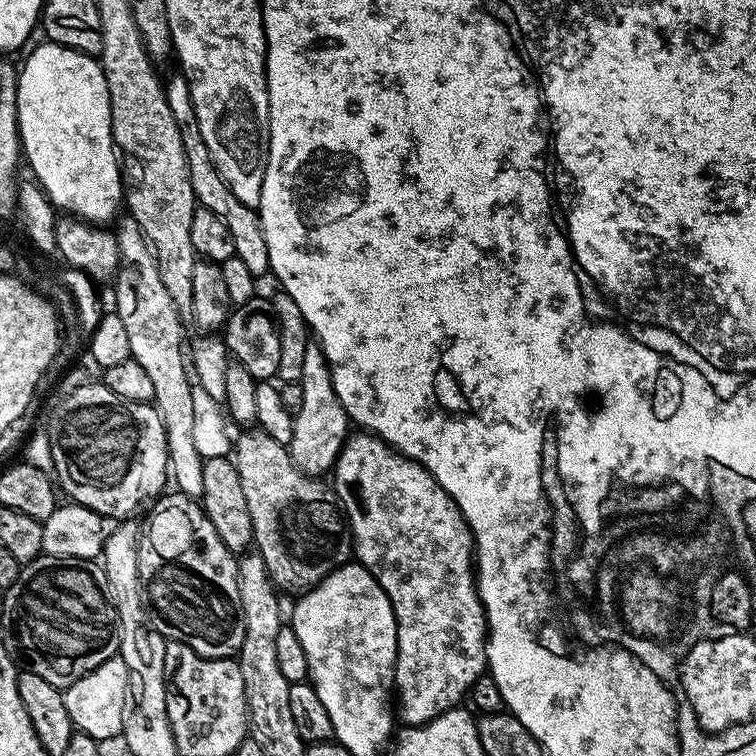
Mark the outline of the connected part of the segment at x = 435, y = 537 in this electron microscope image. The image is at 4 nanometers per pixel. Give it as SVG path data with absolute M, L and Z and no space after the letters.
M363 430L349 435L344 441L344 447L340 450L340 456L336 459L334 477L336 476L336 488L334 484L334 496L338 501L345 517L347 527L354 545L354 556L374 579L378 586L382 586L384 593L390 598L396 629L398 630L398 646L396 647L396 662L394 665L394 712L399 723L404 726L415 726L428 724L442 713L448 712L451 708L461 703L460 699L471 693L472 686L479 676L485 675L488 663L488 650L486 647L486 617L484 605L480 603L480 593L476 591L476 577L474 575L474 541L471 532L468 531L468 524L464 521L464 515L460 513L456 503L442 490L442 486L430 475L416 460L409 460L395 448L385 444Z

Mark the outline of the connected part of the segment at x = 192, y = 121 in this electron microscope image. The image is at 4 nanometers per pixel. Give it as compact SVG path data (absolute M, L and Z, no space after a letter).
M182 74L175 75L170 77L169 80L167 77L164 84L164 93L166 94L166 102L170 102L174 122L178 122L178 130L182 134L182 142L186 150L186 162L190 170L190 186L194 186L197 205L210 209L214 214L218 214L218 218L222 218L222 222L226 222L226 226L234 238L235 255L242 258L242 262L246 262L246 270L250 270L250 274L254 277L263 278L264 275L267 277L270 272L267 262L268 251L266 250L264 231L260 225L259 211L251 204L242 203L230 191L227 182L216 173L216 167L212 165L210 158L210 150L206 150L206 142L198 130L198 118L194 114L188 80Z

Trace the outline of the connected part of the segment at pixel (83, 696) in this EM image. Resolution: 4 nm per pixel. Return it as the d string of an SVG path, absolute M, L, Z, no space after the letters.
M123 655L112 656L102 666L90 674L78 678L63 689L64 712L68 715L68 724L77 732L84 732L97 742L104 742L111 736L125 731L124 718L129 703L128 667Z

